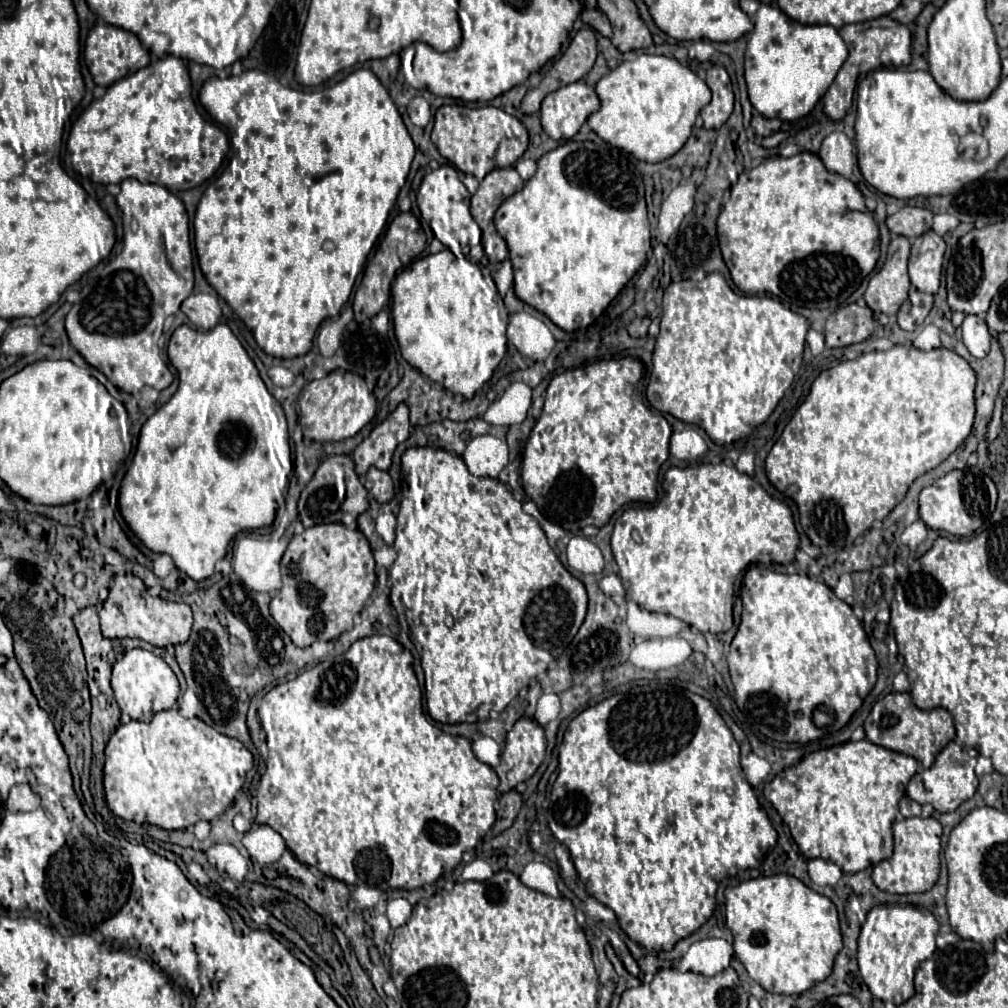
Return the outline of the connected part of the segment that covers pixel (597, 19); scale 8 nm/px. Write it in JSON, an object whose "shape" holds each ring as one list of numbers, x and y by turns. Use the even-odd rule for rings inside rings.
{"shape":[[584,10,582,12,582,20,586,22,586,24,590,24,596,32,600,32,602,36,606,36,606,38,610,38,612,36,612,24,610,24,610,20,606,18,606,14,602,14,600,10]]}

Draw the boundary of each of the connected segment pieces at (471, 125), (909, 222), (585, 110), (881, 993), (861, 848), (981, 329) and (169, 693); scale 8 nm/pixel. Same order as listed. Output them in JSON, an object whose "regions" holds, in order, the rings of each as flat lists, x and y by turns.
{"regions":[[[440,106,434,116,432,142,438,152,450,160,460,172,482,180,490,170,512,166,528,148,528,132,522,122,500,108,468,108,468,106]],[[904,206,896,214,886,218,886,226,894,234,900,234,906,238,916,238,918,234,924,234,926,230,932,228,932,218,934,218,934,214,926,208]],[[574,82,548,94,540,108,542,128,554,140,570,140,580,126,600,108,594,88,586,82]],[[874,906,858,938,858,966,864,984,874,998,882,1002,902,1002,914,996,914,972,922,960,930,958,936,950,934,940,938,934,936,918,920,906]],[[870,740,844,742,826,750,812,752,794,768,780,772,764,788,766,800,774,804,782,820,788,824,794,842,804,858,824,858,840,866,842,872,860,872,892,854,892,822,898,812,898,800,906,792,906,784,916,774,918,762,906,754,882,748]],[[966,316,962,322,962,340,974,358,986,358,990,350,990,332,984,316]],[[134,648,124,652,124,656,114,664,112,690,116,694,114,698,122,712,126,712,132,720,150,722,154,714,174,706,178,698,178,680,172,668,160,656,142,648]]]}

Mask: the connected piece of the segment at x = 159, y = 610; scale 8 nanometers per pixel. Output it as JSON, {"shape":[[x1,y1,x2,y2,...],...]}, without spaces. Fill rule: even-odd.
{"shape":[[118,574,112,580,110,596,100,610,100,626,106,638,140,638,154,646,182,644,190,636,192,628,192,610,184,602,168,602,162,598,152,598,144,582,134,574]]}

